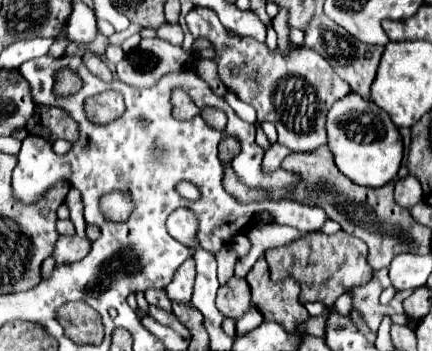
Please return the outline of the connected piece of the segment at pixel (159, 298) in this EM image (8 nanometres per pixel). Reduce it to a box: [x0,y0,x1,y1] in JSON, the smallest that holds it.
[145,288,171,312]

